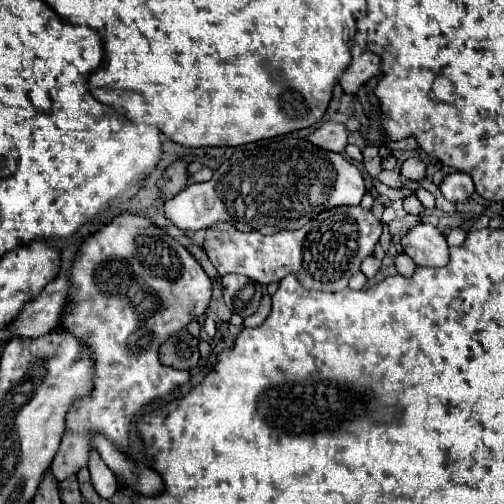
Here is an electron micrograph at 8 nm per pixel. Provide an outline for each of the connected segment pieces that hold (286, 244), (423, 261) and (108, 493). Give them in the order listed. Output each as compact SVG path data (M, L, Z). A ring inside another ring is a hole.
M337 206L323 210L323 214L317 214L299 230L285 230L271 236L263 236L255 230L239 232L227 222L217 222L207 228L203 248L221 276L237 272L259 284L271 284L283 280L287 274L295 274L305 288L339 292L347 288L349 278L359 272L363 258L373 254L381 236L381 226L383 224L371 214L371 210L361 206Z
M417 224L401 238L401 246L417 266L445 266L449 262L447 240L437 226Z
M91 450L91 458L89 458L89 472L91 472L91 482L95 492L101 498L111 498L117 490L117 478L115 474L107 468L107 464L101 460L97 450Z

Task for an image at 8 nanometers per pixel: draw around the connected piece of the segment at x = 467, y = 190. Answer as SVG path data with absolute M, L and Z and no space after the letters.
M451 172L451 174L447 174L443 178L443 182L439 184L439 190L451 202L463 202L463 200L467 200L475 192L471 176L465 174L465 172Z

